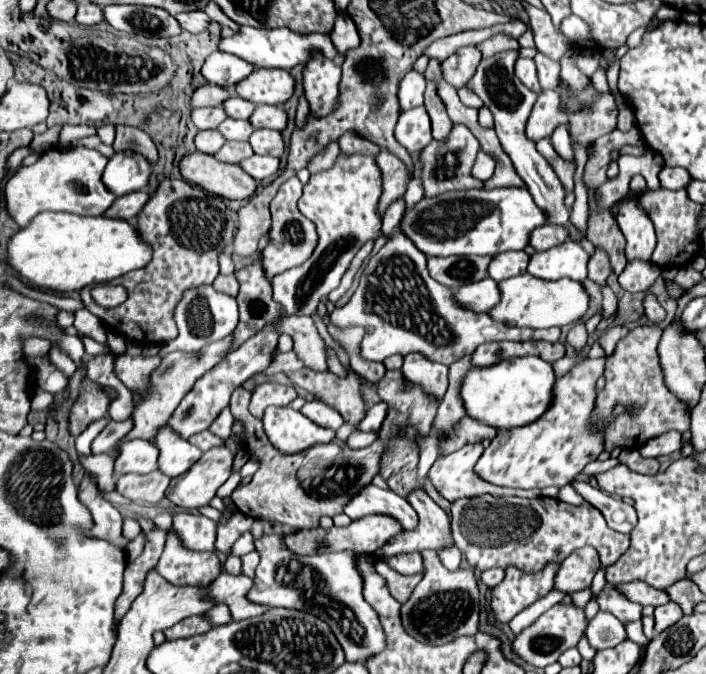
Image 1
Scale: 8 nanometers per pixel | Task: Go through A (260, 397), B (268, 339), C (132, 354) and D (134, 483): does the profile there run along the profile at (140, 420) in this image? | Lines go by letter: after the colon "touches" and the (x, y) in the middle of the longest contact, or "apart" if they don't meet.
A: apart
B: touches (194, 383)
C: touches (150, 378)
D: apart

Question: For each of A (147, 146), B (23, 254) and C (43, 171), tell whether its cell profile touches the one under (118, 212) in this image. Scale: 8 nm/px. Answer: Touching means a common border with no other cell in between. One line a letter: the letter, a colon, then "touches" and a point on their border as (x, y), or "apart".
A: apart
B: touches (119, 218)
C: touches (109, 206)

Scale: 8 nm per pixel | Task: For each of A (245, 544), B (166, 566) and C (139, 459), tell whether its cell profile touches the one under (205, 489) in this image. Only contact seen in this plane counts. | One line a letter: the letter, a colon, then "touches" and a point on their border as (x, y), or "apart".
A: apart
B: apart
C: apart

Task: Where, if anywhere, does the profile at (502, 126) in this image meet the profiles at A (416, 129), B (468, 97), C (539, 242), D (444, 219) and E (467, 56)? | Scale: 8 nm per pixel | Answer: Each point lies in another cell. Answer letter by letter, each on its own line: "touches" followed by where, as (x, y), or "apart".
A: apart
B: touches (475, 93)
C: touches (560, 226)
D: touches (536, 205)
E: touches (474, 71)

